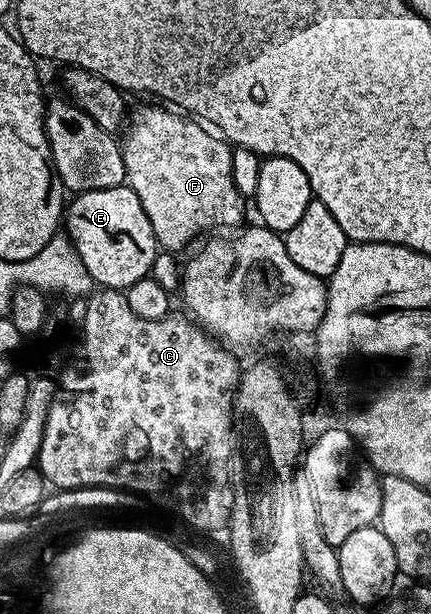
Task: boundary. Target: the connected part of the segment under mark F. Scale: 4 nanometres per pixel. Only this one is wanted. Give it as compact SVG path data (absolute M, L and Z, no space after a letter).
M151 104L155 105L139 105L136 109L134 106L130 110L125 132L122 134L124 137L121 137L121 148L127 172L126 184L130 185L137 199L141 199L145 215L149 215L156 246L163 251L180 251L198 233L210 234L215 231L210 229L215 229L218 225L242 226L245 198L233 183L232 146L198 120L188 119L182 112L172 111L162 104Z

